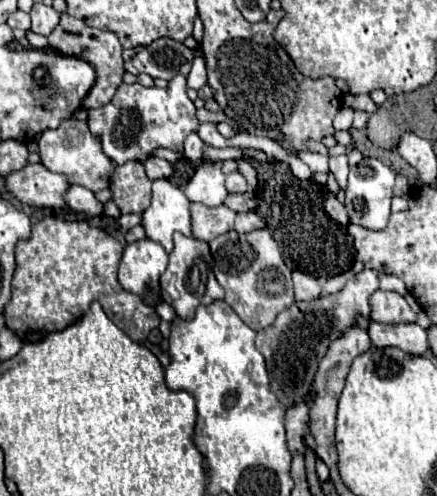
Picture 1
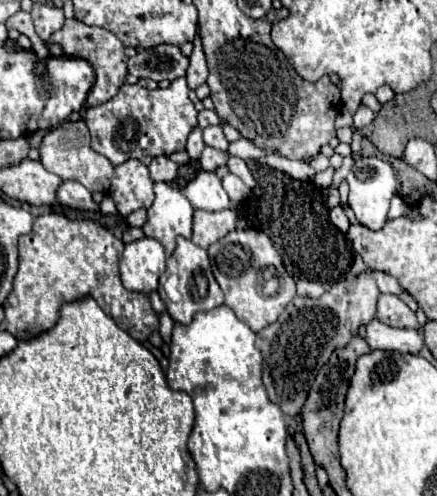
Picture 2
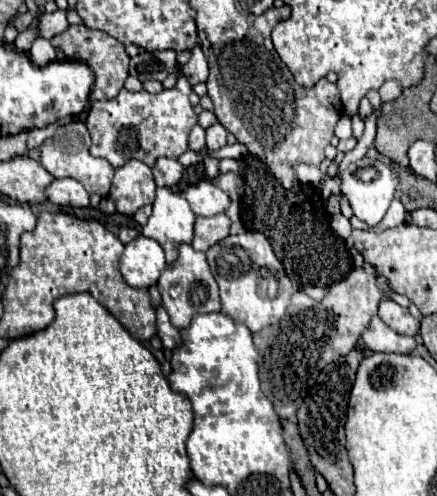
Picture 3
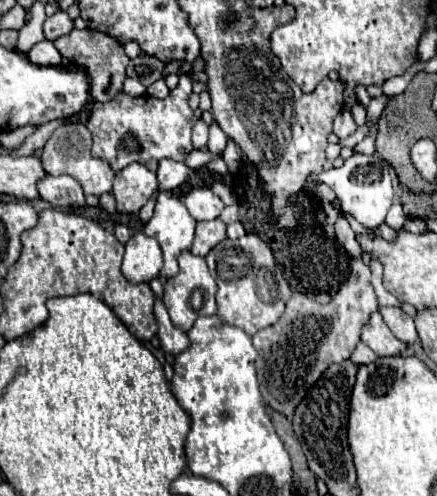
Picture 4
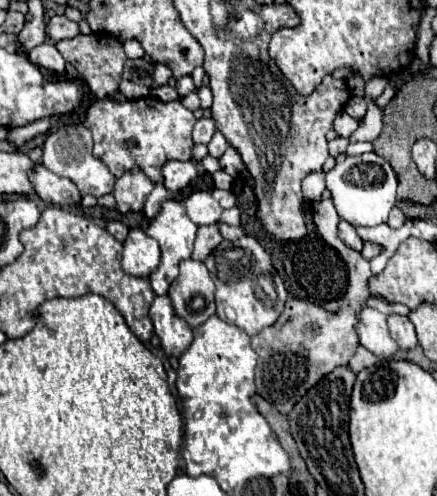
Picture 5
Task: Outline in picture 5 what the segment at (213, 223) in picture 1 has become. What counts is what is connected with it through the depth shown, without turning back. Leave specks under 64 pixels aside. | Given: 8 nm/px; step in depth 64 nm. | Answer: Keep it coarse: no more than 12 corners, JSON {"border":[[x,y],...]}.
{"border":[[200,226],[194,260],[204,262],[222,242],[218,226]]}

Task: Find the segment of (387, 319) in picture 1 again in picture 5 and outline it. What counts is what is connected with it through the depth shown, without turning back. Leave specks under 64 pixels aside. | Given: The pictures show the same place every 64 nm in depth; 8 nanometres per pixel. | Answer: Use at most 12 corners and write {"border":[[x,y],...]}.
{"border":[[388,316],[392,340],[400,350],[418,346],[414,326],[406,316]]}

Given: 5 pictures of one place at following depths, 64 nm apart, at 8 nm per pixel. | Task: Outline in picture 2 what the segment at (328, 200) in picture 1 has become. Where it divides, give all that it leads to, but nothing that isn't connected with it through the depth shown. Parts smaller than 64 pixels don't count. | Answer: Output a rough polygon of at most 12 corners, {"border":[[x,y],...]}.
{"border":[[338,206],[330,210],[330,220],[340,232],[348,232],[350,222]]}

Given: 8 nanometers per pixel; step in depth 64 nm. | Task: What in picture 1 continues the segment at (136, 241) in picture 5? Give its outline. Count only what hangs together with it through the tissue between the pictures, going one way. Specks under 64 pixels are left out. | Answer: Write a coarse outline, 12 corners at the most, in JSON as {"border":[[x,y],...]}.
{"border":[[154,240],[124,248],[118,282],[154,306],[168,256]]}

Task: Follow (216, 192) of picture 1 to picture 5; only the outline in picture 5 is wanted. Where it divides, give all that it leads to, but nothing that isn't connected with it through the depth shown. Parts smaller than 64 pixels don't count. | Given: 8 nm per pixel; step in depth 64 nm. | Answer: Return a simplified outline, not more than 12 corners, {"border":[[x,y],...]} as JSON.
{"border":[[194,192],[186,200],[196,226],[218,224],[222,206],[210,192]]}

